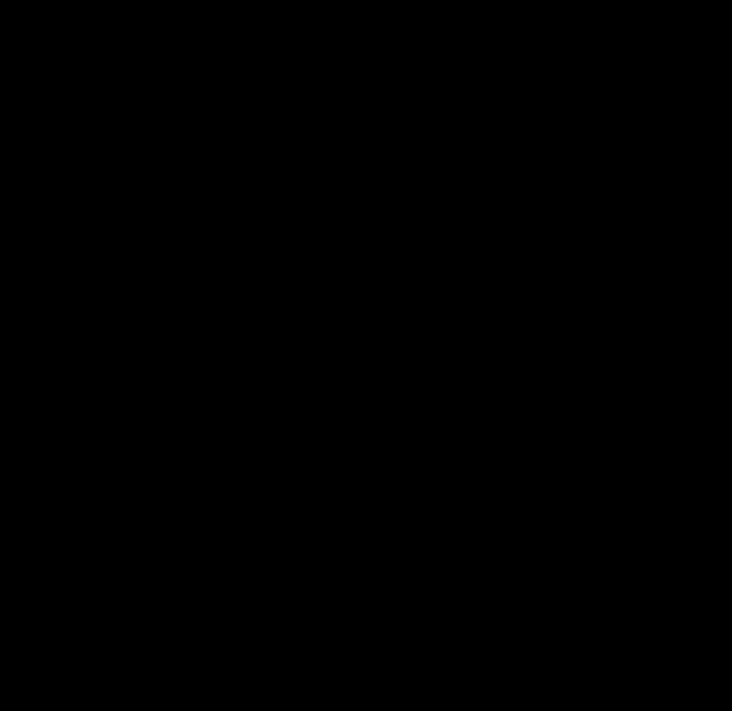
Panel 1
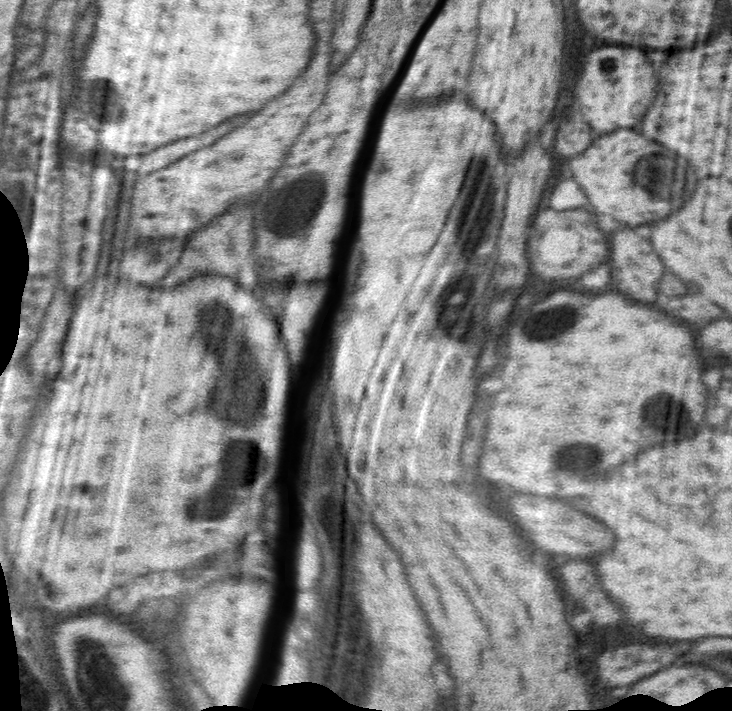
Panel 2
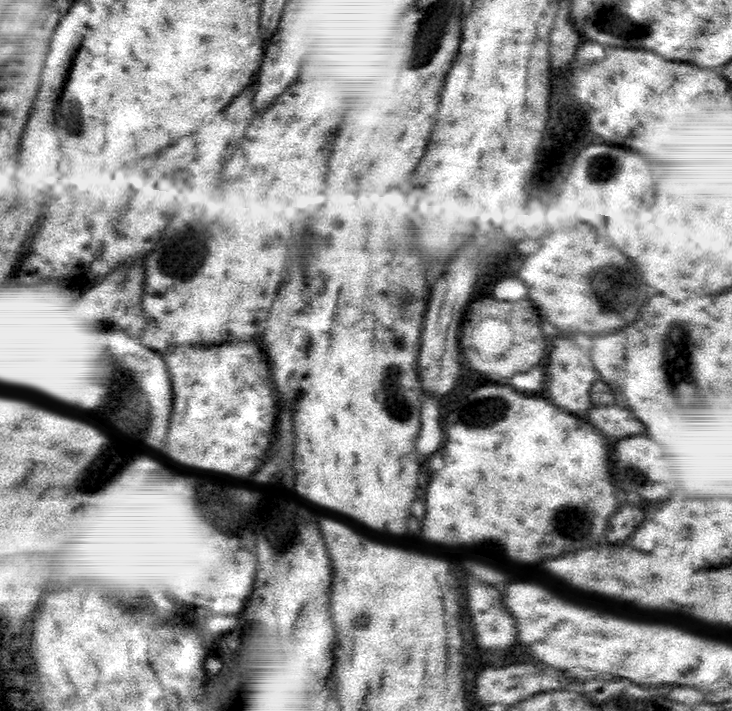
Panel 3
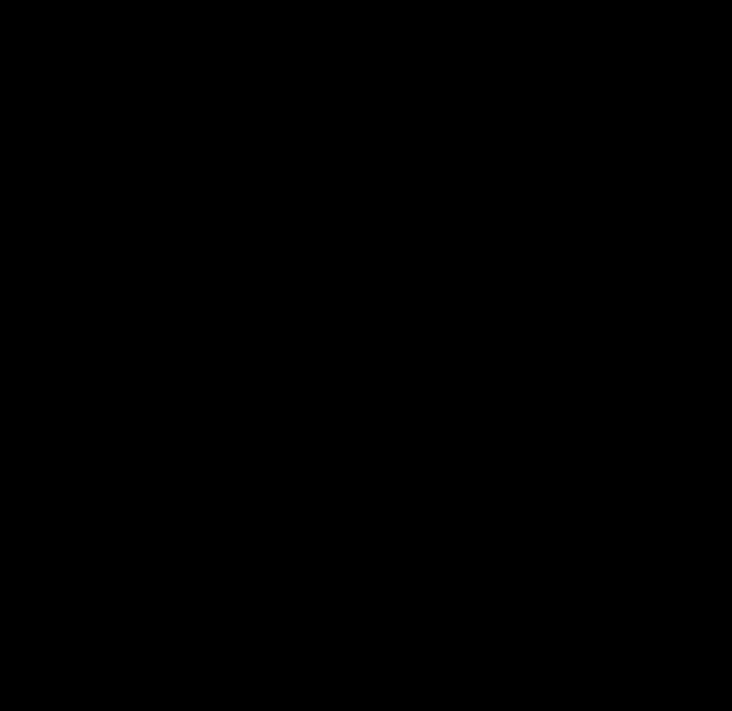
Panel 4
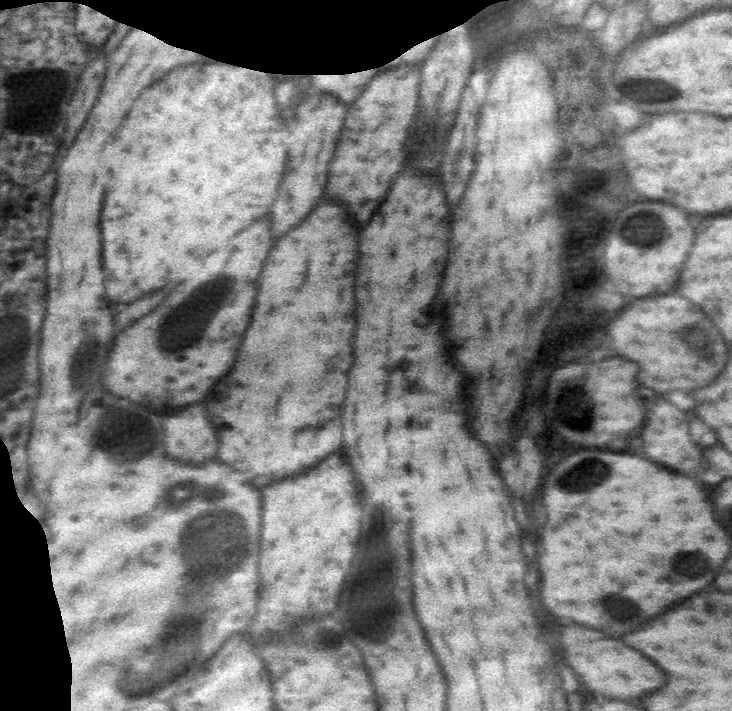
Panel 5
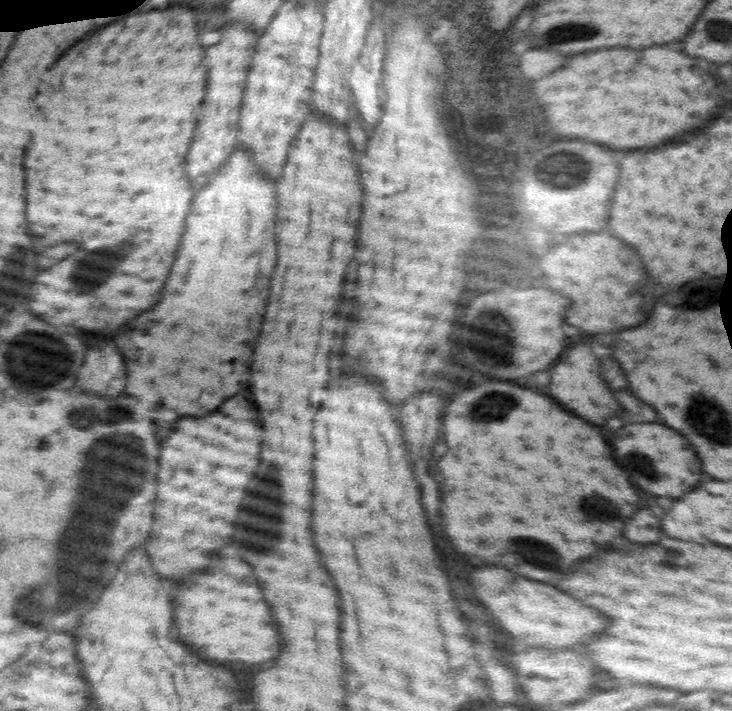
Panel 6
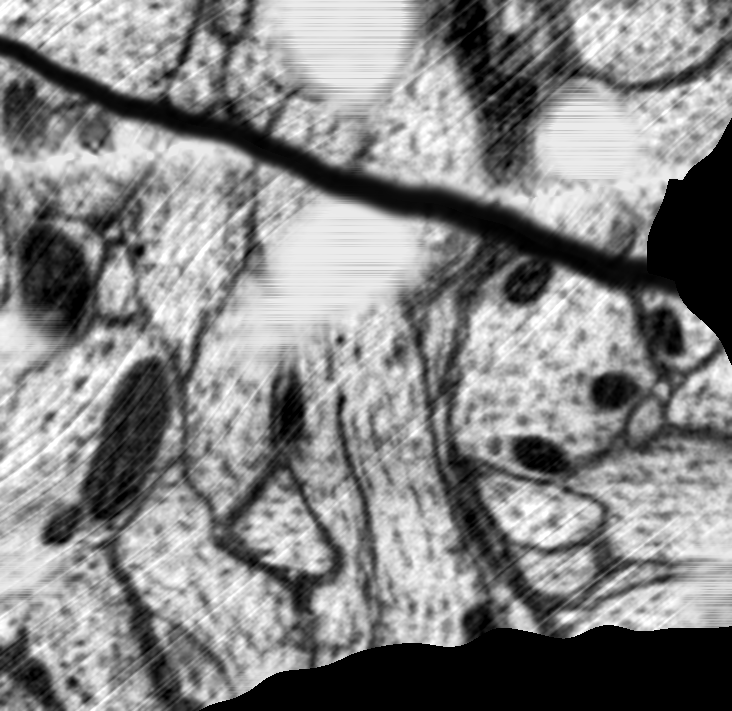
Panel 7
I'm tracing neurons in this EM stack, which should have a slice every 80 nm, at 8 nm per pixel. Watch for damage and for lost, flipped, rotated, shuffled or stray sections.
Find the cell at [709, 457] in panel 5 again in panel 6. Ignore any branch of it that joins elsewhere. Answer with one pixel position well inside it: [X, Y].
[633, 411]

